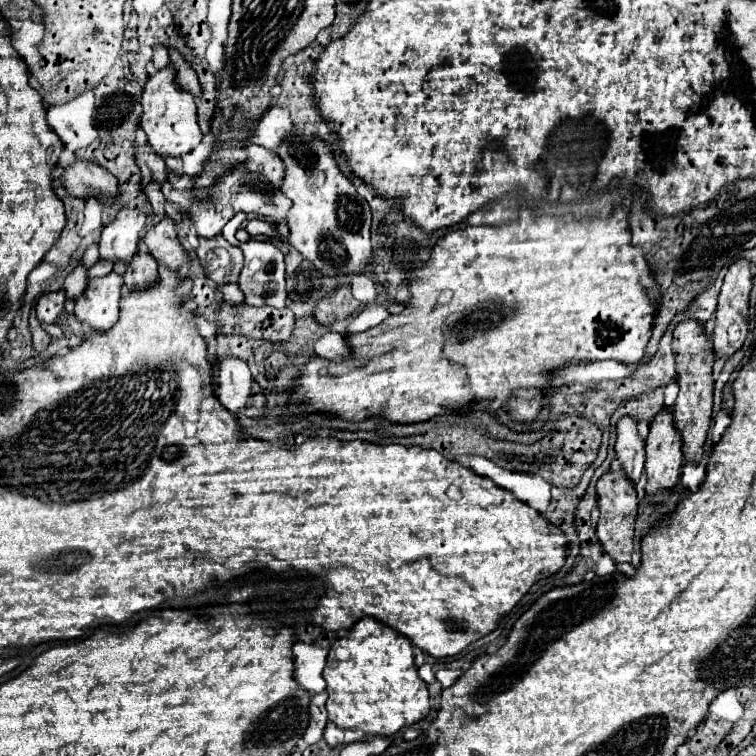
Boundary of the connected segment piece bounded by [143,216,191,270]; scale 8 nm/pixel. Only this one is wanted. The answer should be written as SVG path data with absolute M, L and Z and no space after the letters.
M165 216L157 226L153 226L143 242L147 244L151 256L165 268L171 270L179 270L185 262L189 262L189 254L183 250L183 246L177 240L177 230L175 230L175 222Z

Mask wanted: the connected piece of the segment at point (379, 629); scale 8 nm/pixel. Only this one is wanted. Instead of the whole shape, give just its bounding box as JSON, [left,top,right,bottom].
[323,618,429,736]

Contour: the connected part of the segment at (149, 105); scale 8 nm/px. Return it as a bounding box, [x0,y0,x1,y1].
[141,64,203,158]

